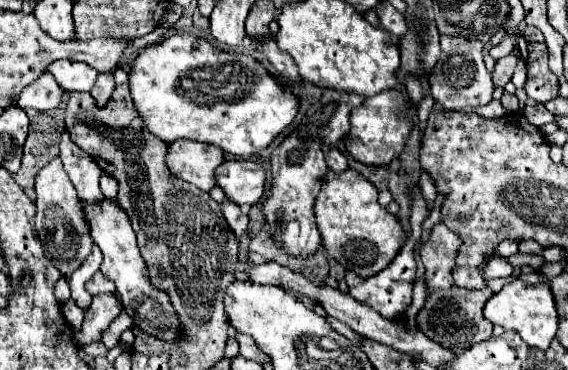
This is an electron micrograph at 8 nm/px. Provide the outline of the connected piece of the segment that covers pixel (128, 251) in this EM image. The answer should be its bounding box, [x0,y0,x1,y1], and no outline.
[83,197,179,339]

